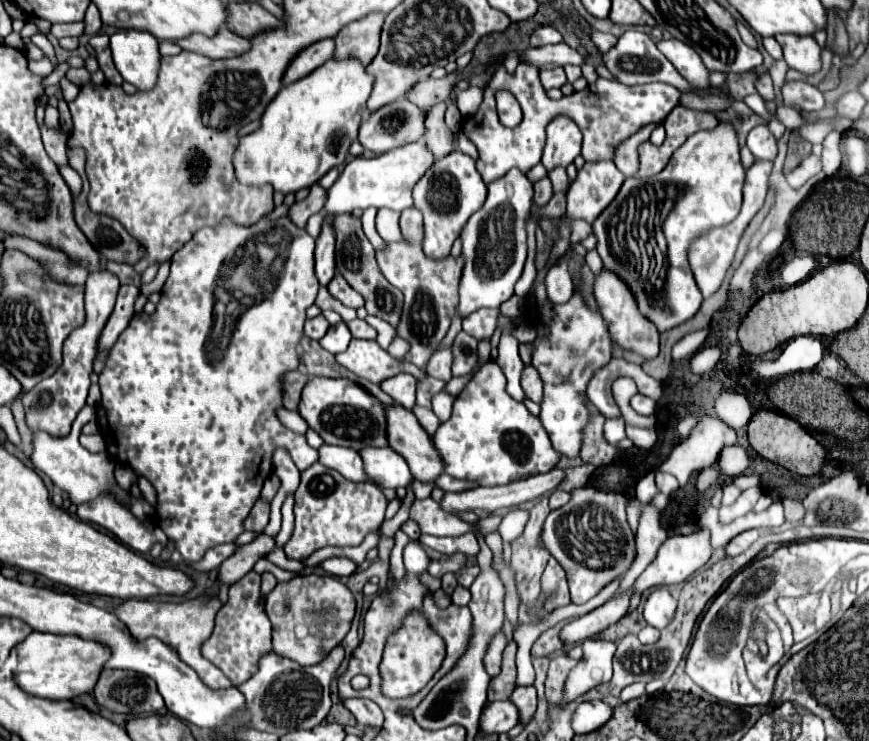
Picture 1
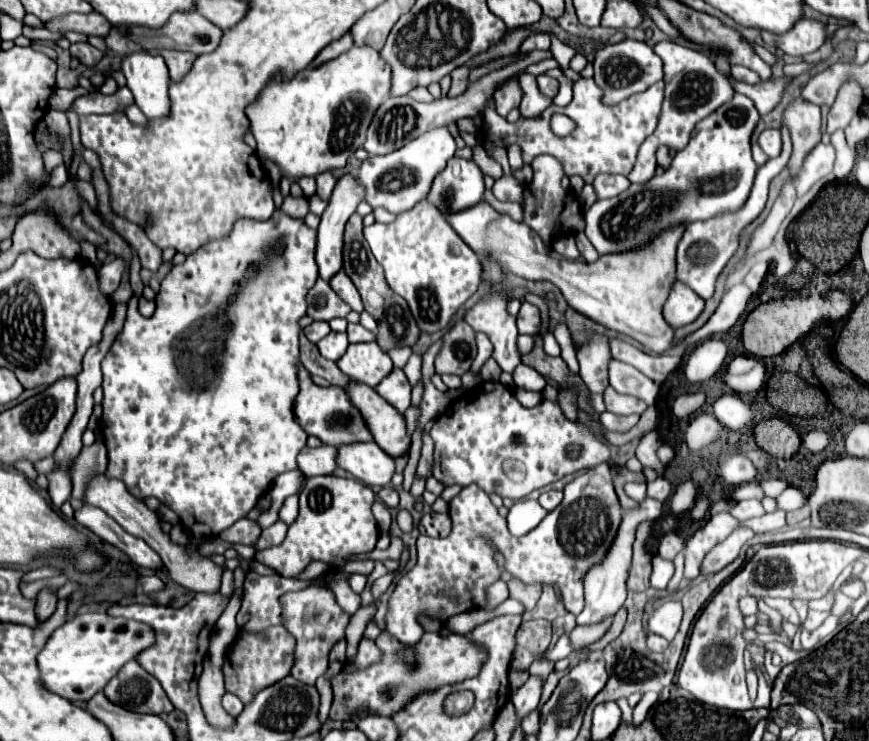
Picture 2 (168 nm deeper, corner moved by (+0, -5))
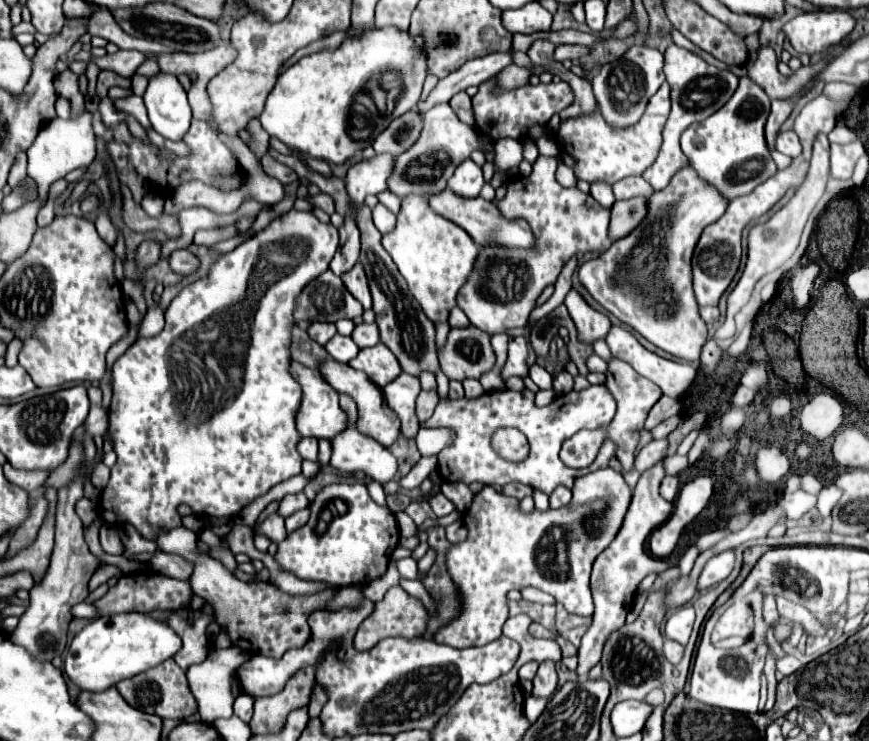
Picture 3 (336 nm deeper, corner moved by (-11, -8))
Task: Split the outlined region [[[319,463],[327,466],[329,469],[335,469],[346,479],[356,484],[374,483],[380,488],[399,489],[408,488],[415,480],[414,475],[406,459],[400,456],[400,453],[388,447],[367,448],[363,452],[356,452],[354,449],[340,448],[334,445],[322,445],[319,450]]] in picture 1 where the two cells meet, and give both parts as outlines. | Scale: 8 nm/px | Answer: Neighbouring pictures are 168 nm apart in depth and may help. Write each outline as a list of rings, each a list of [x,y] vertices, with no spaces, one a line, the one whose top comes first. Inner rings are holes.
[[[322,445],[319,450],[319,463],[329,469],[335,469],[346,479],[356,484],[369,482],[367,470],[364,468],[360,452],[354,449],[340,448],[334,445]]]
[[[388,447],[367,448],[360,452],[369,482],[380,488],[408,488],[415,480],[406,459]]]

